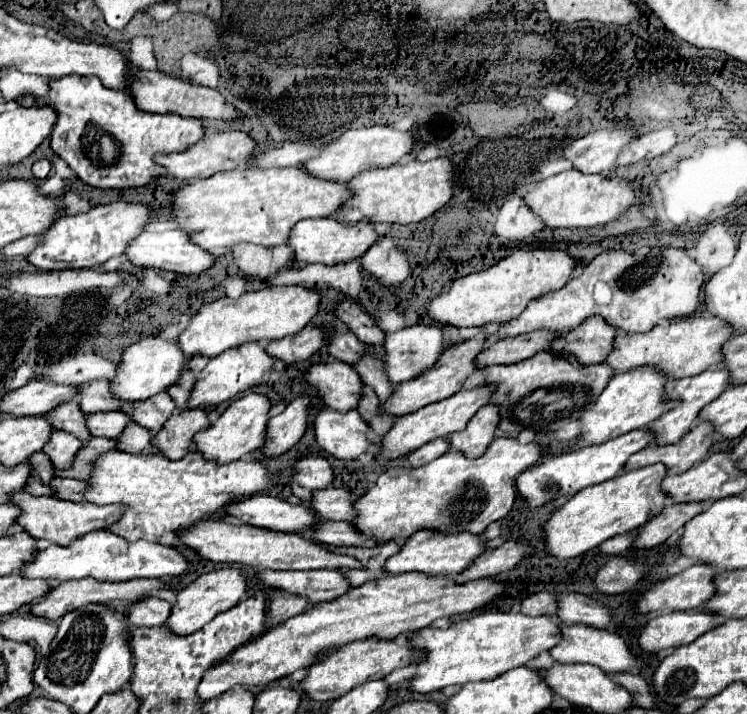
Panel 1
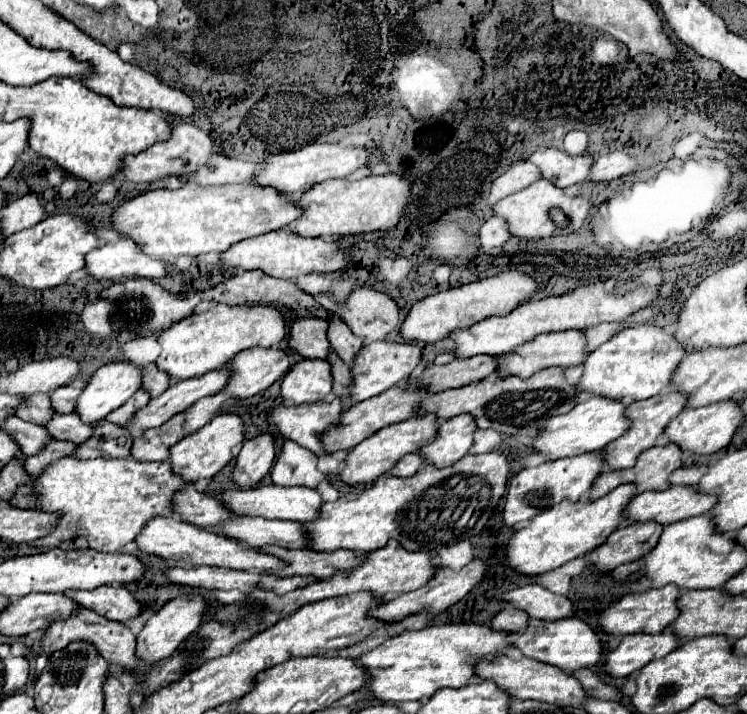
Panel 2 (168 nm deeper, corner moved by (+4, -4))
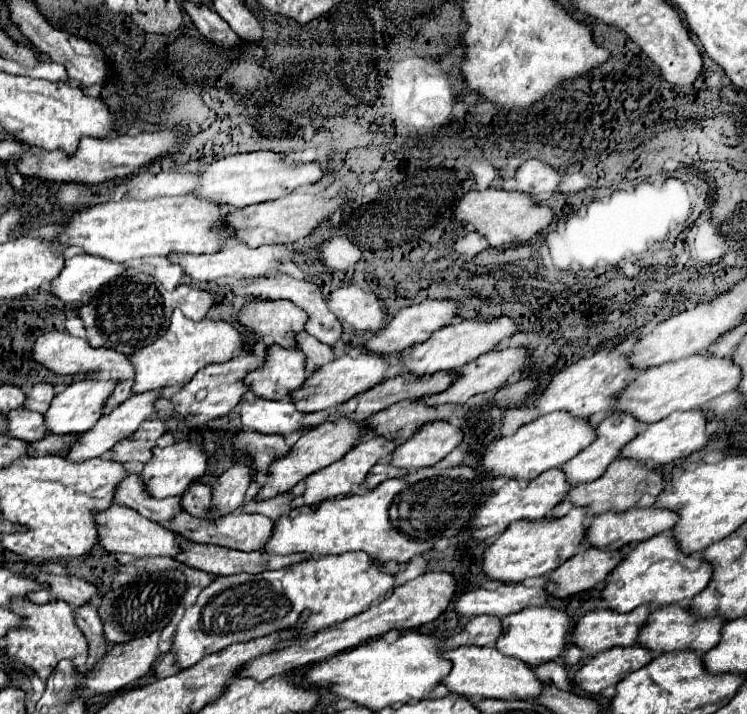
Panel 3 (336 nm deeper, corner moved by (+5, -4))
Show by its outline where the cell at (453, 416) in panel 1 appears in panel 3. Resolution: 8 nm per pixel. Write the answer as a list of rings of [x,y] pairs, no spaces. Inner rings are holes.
[[[367,435],[363,437],[353,449],[349,449],[345,453],[345,457],[341,457],[339,461],[331,463],[329,467],[325,469],[319,469],[315,471],[311,477],[305,479],[305,493],[303,493],[303,499],[305,499],[305,505],[309,505],[311,509],[315,509],[321,501],[325,499],[333,499],[333,497],[339,497],[339,495],[351,495],[357,491],[357,487],[365,481],[367,477],[367,471],[381,459],[389,457],[391,451],[397,447],[395,441],[387,441],[383,437],[375,437],[375,435]]]

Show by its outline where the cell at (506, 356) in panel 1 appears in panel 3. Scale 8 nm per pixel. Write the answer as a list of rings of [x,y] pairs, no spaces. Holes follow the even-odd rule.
[[[441,371],[439,375],[399,375],[395,379],[387,379],[375,387],[371,387],[371,391],[363,391],[363,393],[357,393],[355,397],[351,397],[347,403],[343,403],[339,409],[337,409],[337,415],[329,415],[327,421],[337,421],[341,419],[343,415],[355,423],[363,423],[365,419],[369,419],[371,415],[375,415],[377,411],[381,409],[387,409],[391,407],[393,403],[399,403],[403,399],[421,399],[421,397],[427,397],[427,395],[433,395],[433,393],[439,393],[439,391],[445,391],[447,385],[451,385],[455,379],[455,373],[451,371]]]

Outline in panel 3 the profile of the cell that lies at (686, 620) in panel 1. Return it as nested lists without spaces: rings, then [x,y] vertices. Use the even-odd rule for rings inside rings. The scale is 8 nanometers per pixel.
[[[613,647],[611,651],[599,653],[589,659],[575,675],[573,685],[577,685],[585,695],[599,695],[603,689],[617,685],[625,675],[651,661],[651,653],[645,647]]]

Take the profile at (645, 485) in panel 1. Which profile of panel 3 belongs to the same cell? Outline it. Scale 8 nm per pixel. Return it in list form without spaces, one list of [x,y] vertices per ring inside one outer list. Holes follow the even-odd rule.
[[[571,509],[561,519],[511,523],[505,533],[485,549],[481,569],[489,579],[497,579],[501,583],[521,583],[527,577],[545,577],[575,555],[575,551],[583,549],[585,521],[585,511]]]

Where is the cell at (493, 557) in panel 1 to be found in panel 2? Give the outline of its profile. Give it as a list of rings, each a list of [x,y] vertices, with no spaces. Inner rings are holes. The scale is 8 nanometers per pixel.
[[[474,559],[470,561],[468,565],[464,565],[462,569],[450,569],[450,567],[444,567],[440,569],[424,587],[416,589],[416,591],[410,591],[408,595],[398,595],[396,599],[392,601],[386,601],[384,605],[376,607],[374,611],[370,611],[374,617],[382,619],[382,621],[402,621],[406,615],[412,615],[412,613],[430,613],[430,611],[446,611],[450,605],[458,603],[470,589],[474,589],[486,575],[488,571],[488,563],[482,561],[482,559]]]

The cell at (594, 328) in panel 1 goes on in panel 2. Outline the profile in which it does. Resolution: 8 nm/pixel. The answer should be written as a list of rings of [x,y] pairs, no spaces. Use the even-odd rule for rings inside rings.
[[[566,329],[558,333],[546,333],[538,335],[532,343],[524,343],[516,347],[516,351],[510,351],[504,355],[500,361],[500,375],[520,375],[520,377],[530,377],[536,371],[548,369],[548,367],[580,367],[586,359],[586,333],[582,329]]]

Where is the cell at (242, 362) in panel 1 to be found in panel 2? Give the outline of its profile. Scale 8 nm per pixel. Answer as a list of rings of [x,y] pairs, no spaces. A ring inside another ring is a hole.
[[[222,367],[222,369],[208,371],[200,377],[178,381],[164,395],[150,399],[148,407],[144,407],[140,415],[136,415],[136,423],[130,423],[128,429],[132,433],[140,433],[140,429],[160,427],[174,415],[192,407],[196,401],[222,391],[228,385],[230,377],[232,377],[232,371],[228,367]]]

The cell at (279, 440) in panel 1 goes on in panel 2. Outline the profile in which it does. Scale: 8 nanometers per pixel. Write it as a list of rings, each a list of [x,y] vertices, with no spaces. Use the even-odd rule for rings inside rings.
[[[260,433],[254,439],[244,441],[244,447],[236,459],[232,481],[240,489],[254,487],[272,467],[276,459],[276,437],[272,433]]]

